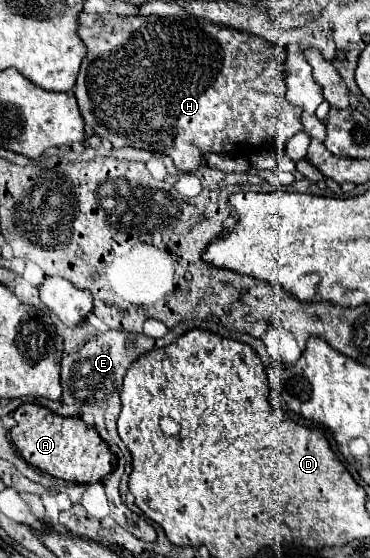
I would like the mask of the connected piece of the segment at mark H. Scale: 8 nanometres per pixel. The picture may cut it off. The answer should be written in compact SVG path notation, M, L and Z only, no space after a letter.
M103 16L97 18L93 26L79 26L79 36L83 40L83 44L87 46L87 56L81 64L79 76L77 76L77 84L75 84L75 96L81 108L81 114L85 118L85 122L89 124L89 128L105 142L109 142L113 148L123 148L123 146L133 146L133 148L143 148L143 150L151 150L151 152L161 152L167 154L169 158L173 158L175 166L181 172L193 172L197 170L197 166L205 164L203 160L203 152L217 152L217 154L251 154L255 152L259 146L279 140L285 142L287 138L295 136L297 132L303 130L299 118L301 112L293 110L293 106L289 106L289 102L285 102L285 78L283 78L283 66L285 66L285 46L277 46L277 44L269 44L257 36L251 34L241 34L237 30L231 28L219 28L219 26L207 26L207 24L199 24L193 20L181 20L181 18L161 18L161 16L147 16L151 18L153 24L153 38L149 34L149 42L145 42L145 18L143 16Z

